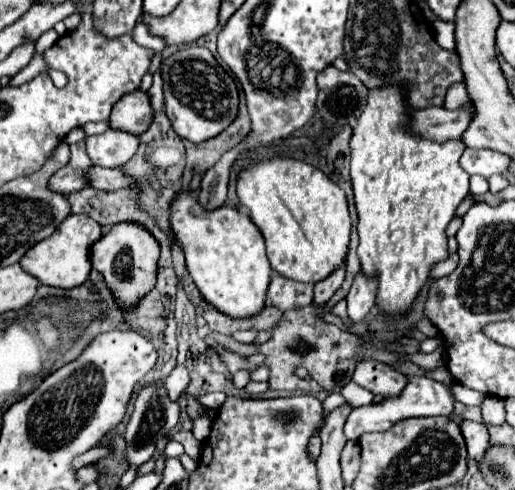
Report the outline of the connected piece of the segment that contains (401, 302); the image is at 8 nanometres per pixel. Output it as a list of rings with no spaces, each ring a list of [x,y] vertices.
[[[383,86],[369,90],[367,106],[351,138],[351,182],[359,214],[357,254],[361,260],[361,272],[369,278],[377,278],[375,306],[387,322],[407,320],[419,290],[431,280],[431,268],[449,258],[445,228],[455,218],[457,206],[469,194],[469,174],[459,166],[465,144],[461,140],[437,144],[403,132],[401,126],[407,122],[407,114],[409,108],[405,106],[401,88]]]

